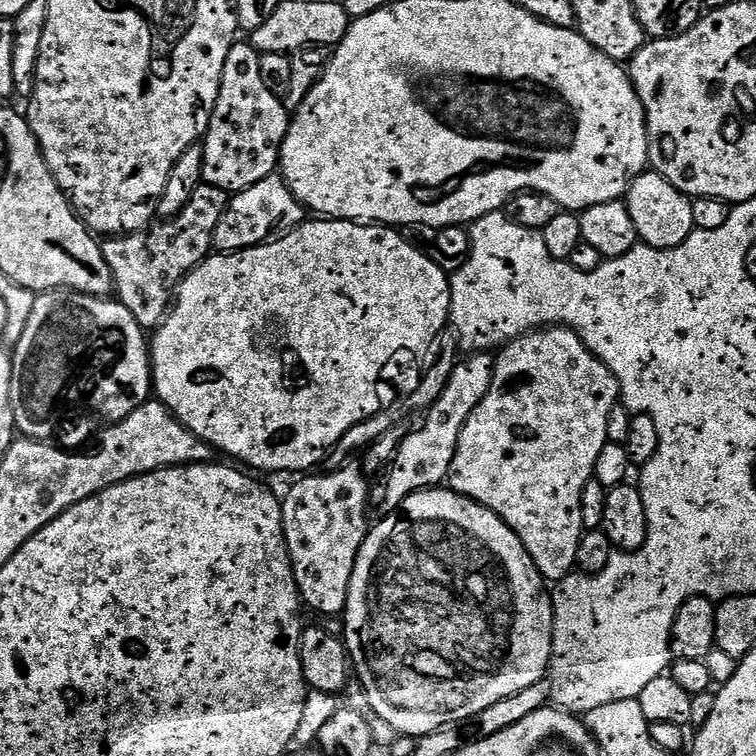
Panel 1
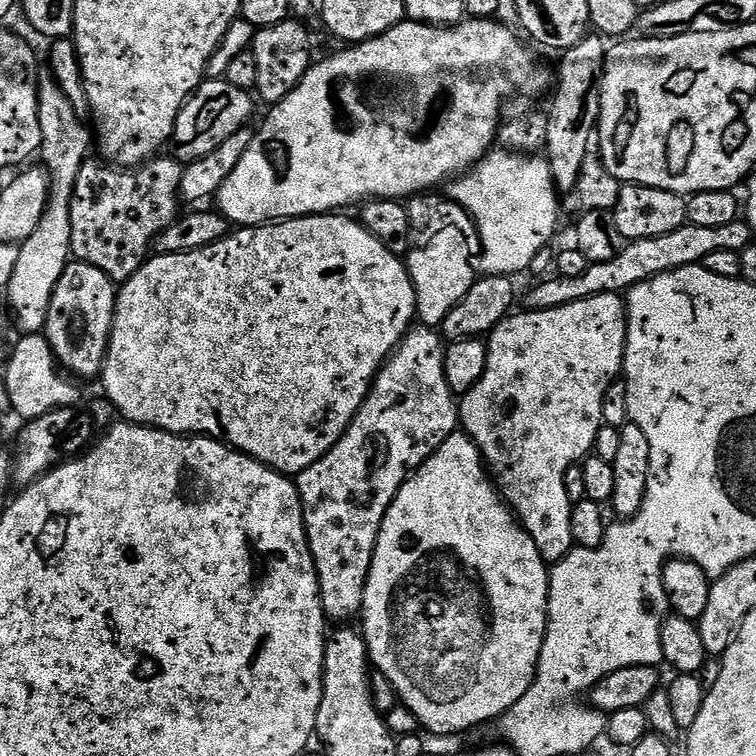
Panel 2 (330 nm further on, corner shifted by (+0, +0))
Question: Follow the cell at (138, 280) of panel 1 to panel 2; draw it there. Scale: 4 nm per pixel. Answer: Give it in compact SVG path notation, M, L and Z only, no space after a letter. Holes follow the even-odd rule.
M168 154L157 155L139 166L121 166L100 158L85 160L78 170L70 202L72 256L81 264L98 266L98 270L102 270L102 274L106 274L113 282L130 279L144 265L145 260L149 259L156 238L181 215L180 187L184 169L185 165L181 161Z

